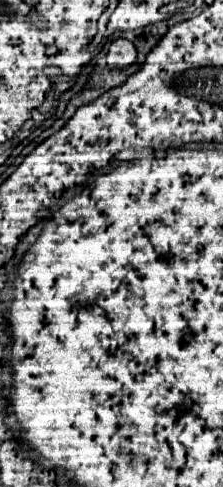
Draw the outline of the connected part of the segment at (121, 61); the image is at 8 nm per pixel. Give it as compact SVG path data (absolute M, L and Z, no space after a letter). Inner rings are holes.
M117 39L111 43L107 53L107 67L109 69L125 69L137 61L137 49L127 39Z

